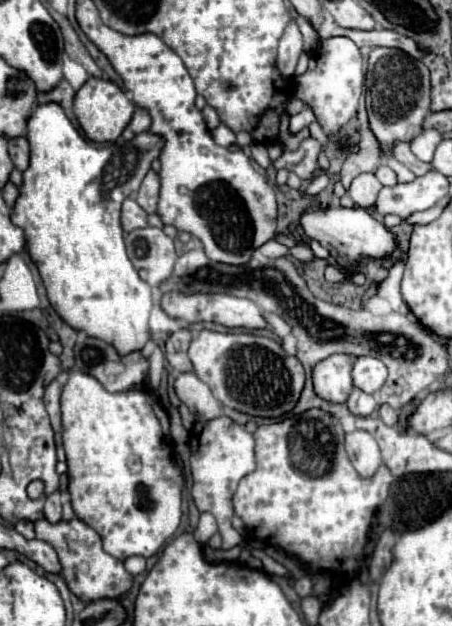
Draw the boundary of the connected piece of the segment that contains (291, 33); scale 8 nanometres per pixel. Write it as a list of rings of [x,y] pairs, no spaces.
[[[290,21],[278,45],[278,67],[284,73],[284,77],[294,77],[300,53],[302,53],[302,33],[296,21]]]

